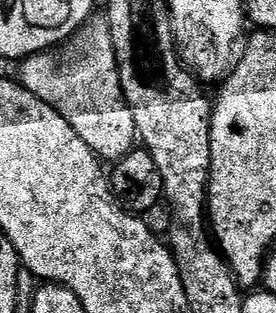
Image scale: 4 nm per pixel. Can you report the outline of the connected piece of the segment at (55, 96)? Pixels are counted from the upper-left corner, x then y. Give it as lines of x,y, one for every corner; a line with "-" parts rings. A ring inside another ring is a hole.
89,22
75,37
76,56
59,60
55,51
27,57
19,65
18,83
30,94
42,98
46,106
54,106
70,126
104,162
115,162
133,151
137,143
134,114
120,85
120,71
114,54
114,42
107,23

